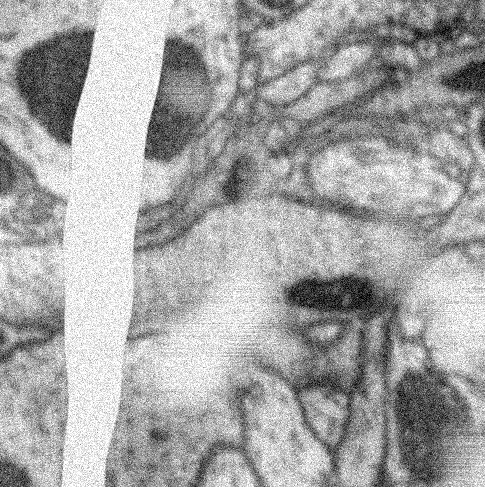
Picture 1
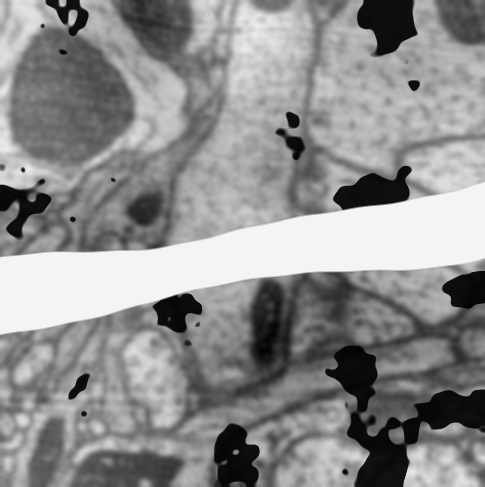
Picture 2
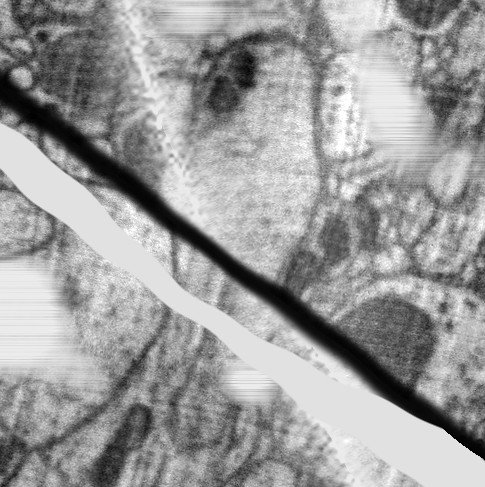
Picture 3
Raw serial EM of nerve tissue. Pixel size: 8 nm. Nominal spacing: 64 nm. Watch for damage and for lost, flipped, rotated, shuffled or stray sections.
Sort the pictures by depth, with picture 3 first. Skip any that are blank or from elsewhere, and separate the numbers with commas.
3, 1, 2

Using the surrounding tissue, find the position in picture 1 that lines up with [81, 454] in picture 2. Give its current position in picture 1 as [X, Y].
[479, 116]

